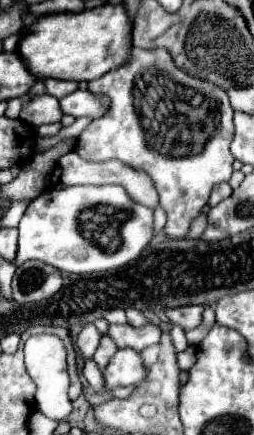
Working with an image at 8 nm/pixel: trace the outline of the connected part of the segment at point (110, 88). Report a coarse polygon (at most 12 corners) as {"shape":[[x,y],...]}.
{"shape":[[133,47],[75,143],[147,171],[185,239],[229,181],[227,93]]}

